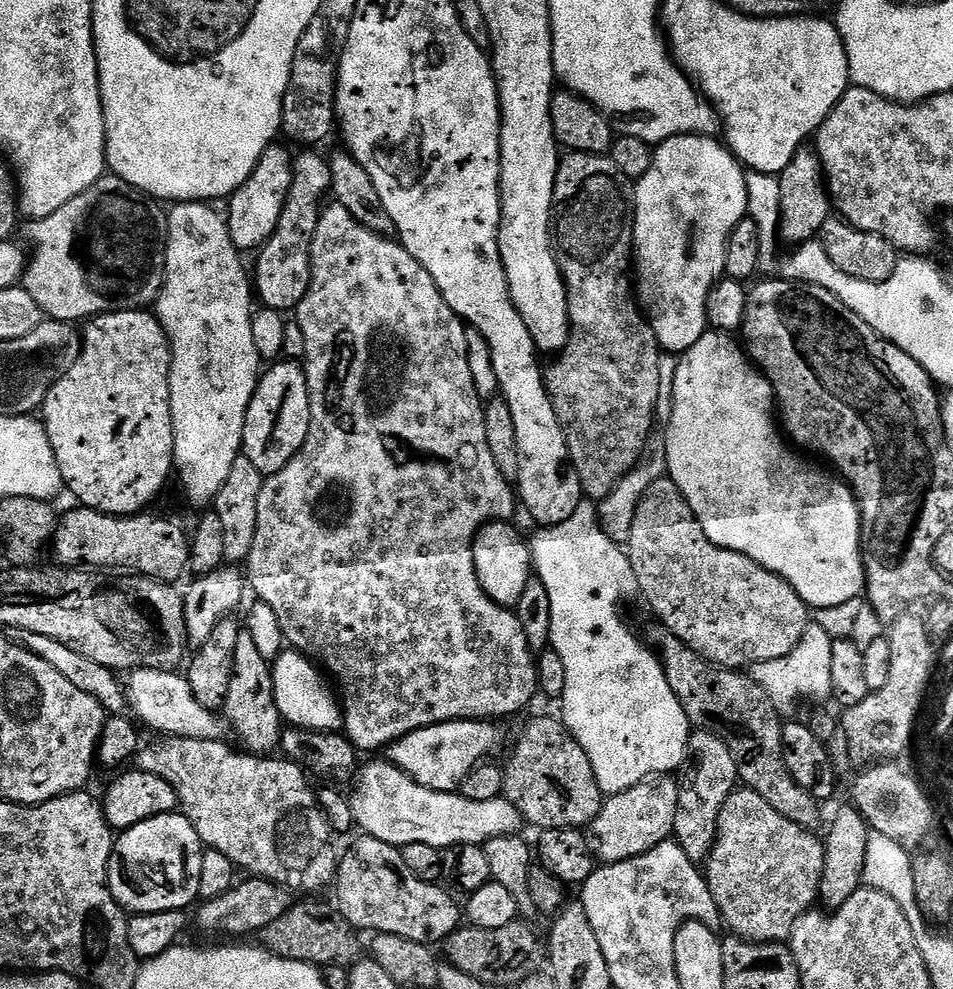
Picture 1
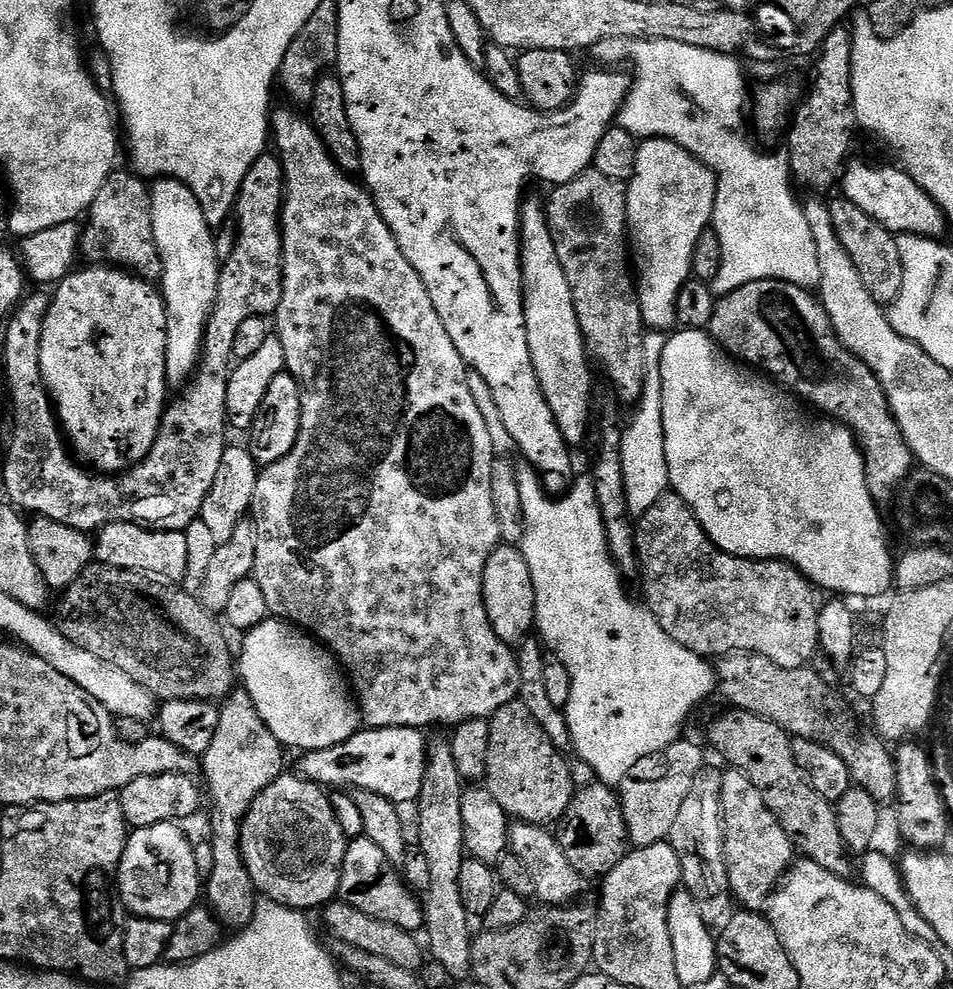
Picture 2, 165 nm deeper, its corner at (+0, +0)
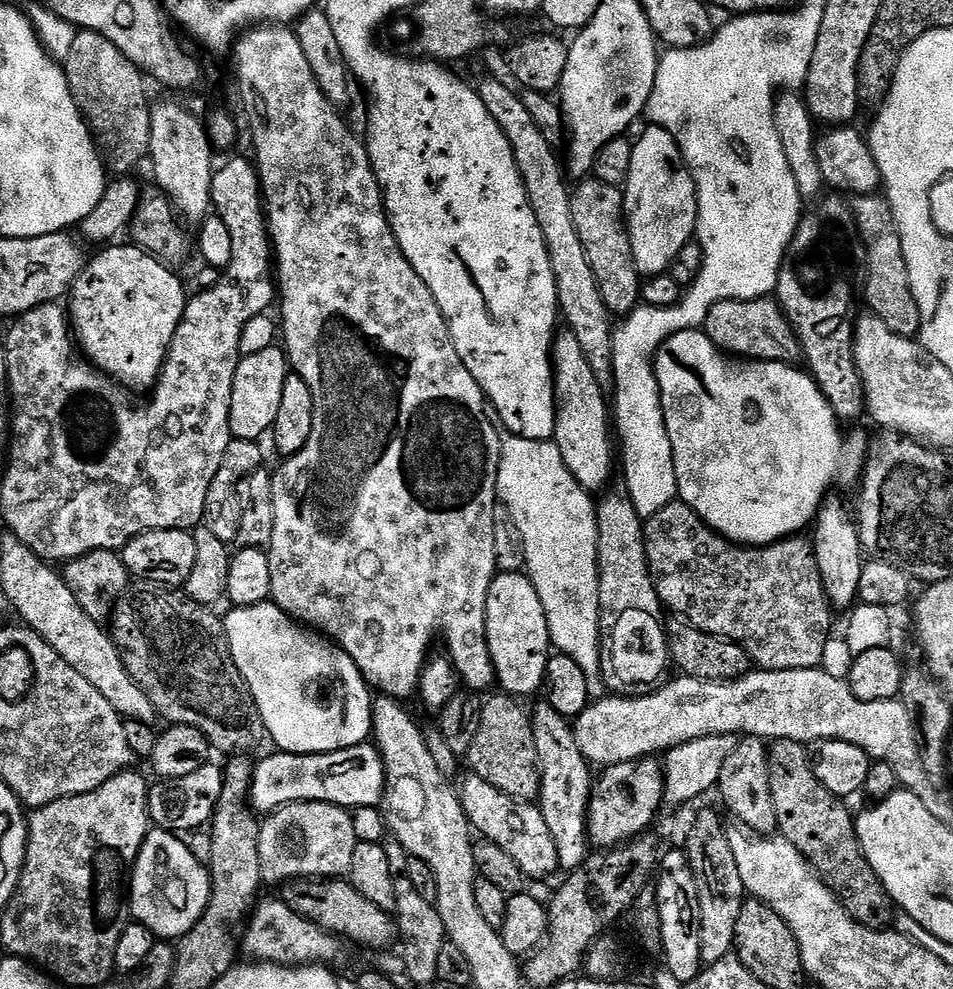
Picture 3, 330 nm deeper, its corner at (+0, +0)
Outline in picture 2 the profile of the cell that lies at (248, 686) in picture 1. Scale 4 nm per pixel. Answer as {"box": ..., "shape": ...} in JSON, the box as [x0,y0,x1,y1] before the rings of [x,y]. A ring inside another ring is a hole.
{"box":[202,690,286,930],"shape":[[[236,690],[223,701],[220,708],[220,721],[218,722],[218,734],[214,734],[214,742],[210,744],[210,750],[202,758],[202,772],[208,778],[206,790],[212,794],[212,804],[216,807],[216,817],[212,820],[212,832],[216,837],[210,840],[214,850],[214,870],[206,880],[206,900],[213,912],[216,913],[221,925],[225,929],[243,930],[254,918],[258,893],[254,882],[250,878],[250,870],[244,865],[244,856],[240,852],[240,825],[244,815],[252,808],[252,803],[268,786],[278,777],[285,775],[284,755],[286,749],[283,744],[274,738],[274,734],[266,726],[262,714],[258,712],[248,691]]]}

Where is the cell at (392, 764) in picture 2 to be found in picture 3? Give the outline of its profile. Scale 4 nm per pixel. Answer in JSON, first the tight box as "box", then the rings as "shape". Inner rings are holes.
{"box":[250,743,384,813],"shape":[[[371,743],[311,756],[279,750],[273,753],[252,770],[250,804],[257,813],[276,812],[287,804],[307,800],[321,800],[323,804],[336,804],[349,810],[375,808],[384,795],[384,760]]]}

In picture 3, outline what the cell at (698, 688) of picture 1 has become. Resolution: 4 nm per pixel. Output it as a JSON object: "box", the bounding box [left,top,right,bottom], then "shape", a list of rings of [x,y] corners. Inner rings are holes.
{"box":[768,741,890,929],"shape":[[[771,741],[768,749],[768,781],[770,794],[774,798],[774,814],[779,835],[784,836],[790,846],[801,852],[812,871],[836,895],[840,905],[851,914],[852,919],[859,924],[865,924],[867,928],[883,929],[887,925],[884,923],[888,920],[888,908],[890,909],[888,893],[884,891],[880,880],[862,854],[856,837],[853,813],[848,813],[848,808],[844,805],[847,803],[841,797],[830,794],[830,790],[826,790],[826,786],[822,786],[818,778],[814,778],[814,770],[808,761],[808,749],[801,741]]]}

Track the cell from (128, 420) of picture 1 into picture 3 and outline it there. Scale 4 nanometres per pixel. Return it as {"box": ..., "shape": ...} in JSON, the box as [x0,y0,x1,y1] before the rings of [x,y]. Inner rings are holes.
{"box":[66,246,190,393],"shape":[[[108,246],[97,251],[100,253],[85,263],[80,276],[72,283],[66,311],[70,317],[75,343],[79,351],[80,348],[84,351],[83,359],[97,372],[111,376],[117,384],[123,384],[125,388],[136,393],[143,388],[151,390],[156,387],[160,369],[168,356],[168,347],[172,344],[190,296],[189,293],[184,293],[184,284],[176,277],[179,275],[166,267],[163,260],[135,246],[116,247]]]}

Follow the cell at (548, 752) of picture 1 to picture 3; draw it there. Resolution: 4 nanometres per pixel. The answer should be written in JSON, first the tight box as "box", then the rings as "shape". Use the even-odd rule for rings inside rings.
{"box":[466,694,540,802],"shape":[[[507,694],[499,695],[489,695],[489,700],[483,701],[466,761],[472,767],[469,768],[471,775],[482,778],[515,800],[532,802],[540,794],[540,764],[537,762],[532,722],[519,699]]]}

